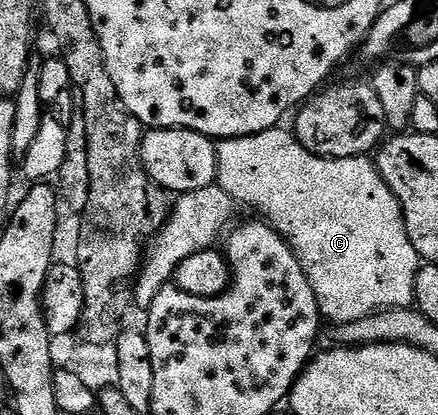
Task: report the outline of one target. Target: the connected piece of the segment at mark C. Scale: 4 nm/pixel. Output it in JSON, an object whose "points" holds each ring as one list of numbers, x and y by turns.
{"points":[[278,126,268,128,266,132,260,132,259,134,220,141,217,144,217,178,215,184,216,187,222,188,238,205,246,204,247,207,254,208,257,211,254,213,272,224,276,232,289,243,299,266,303,266,303,274,307,274,307,282,311,282,311,290,315,290,315,298,321,308,322,317,328,323,330,320,330,325,336,326,347,322,355,322,359,318,367,318,373,312,380,312,383,308,407,308,414,303,419,257,415,246,411,246,411,238,407,234,401,204,387,186,387,182,383,182,383,178,377,172,376,163,368,155,339,158,338,160,330,156,316,156,308,152,297,141,296,135,288,127]]}

